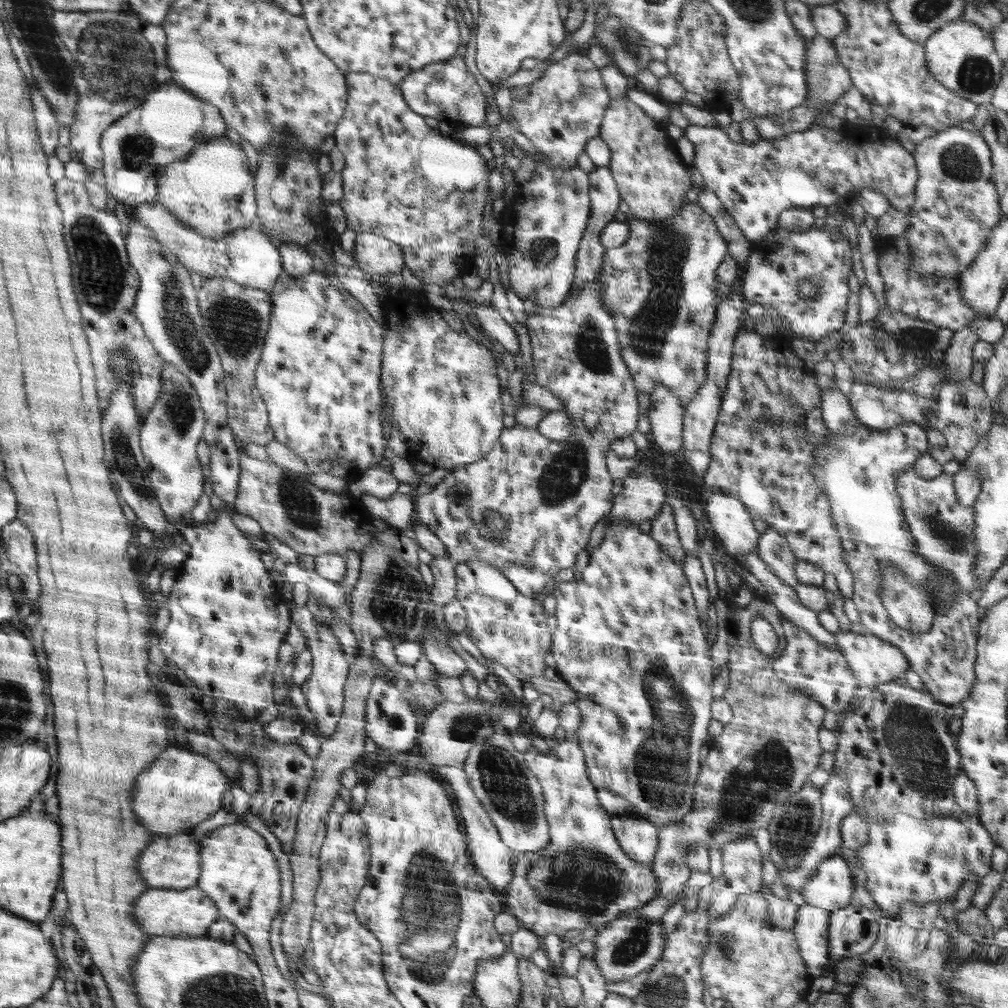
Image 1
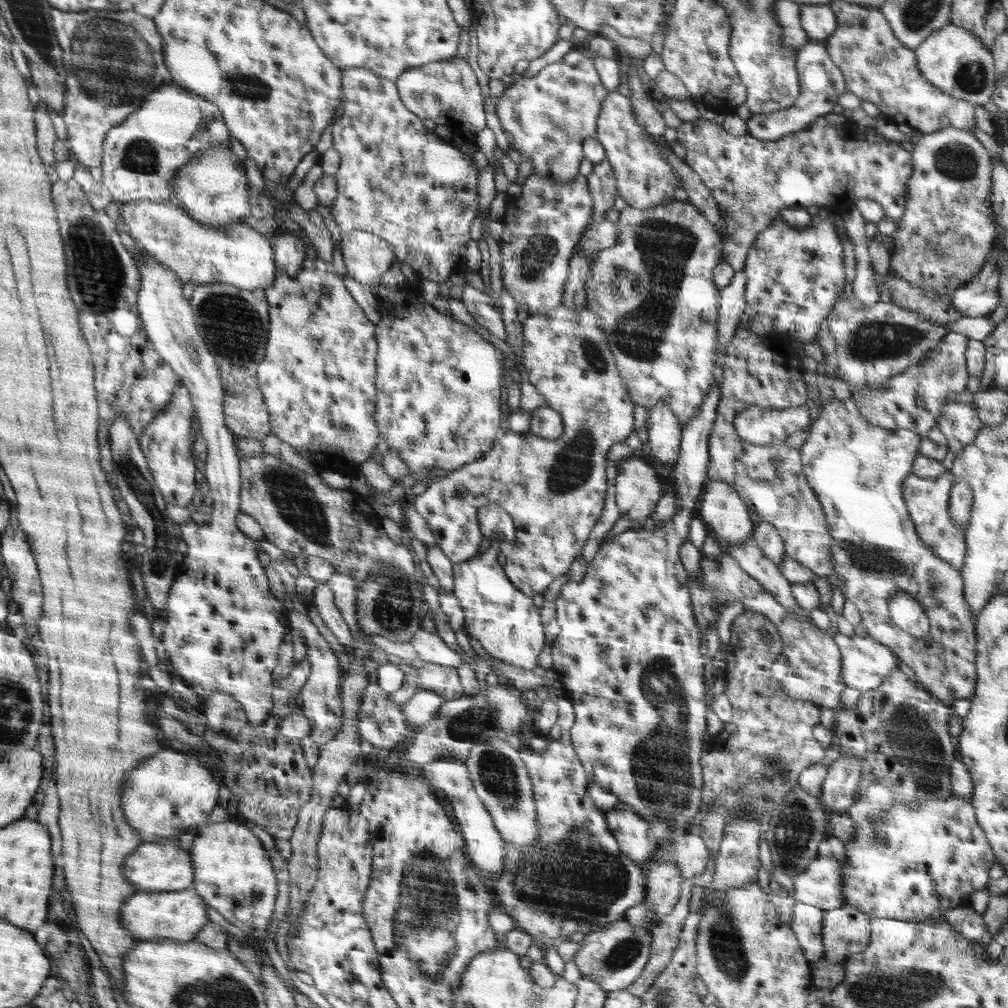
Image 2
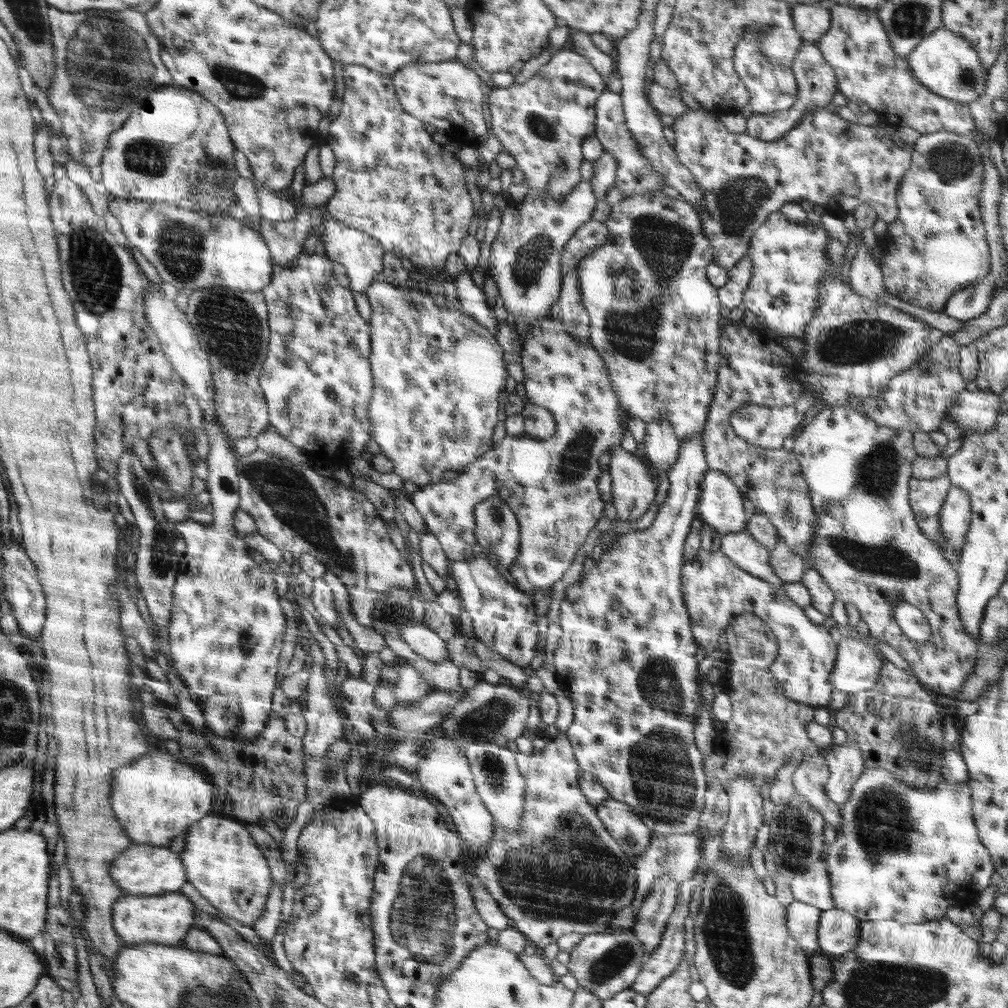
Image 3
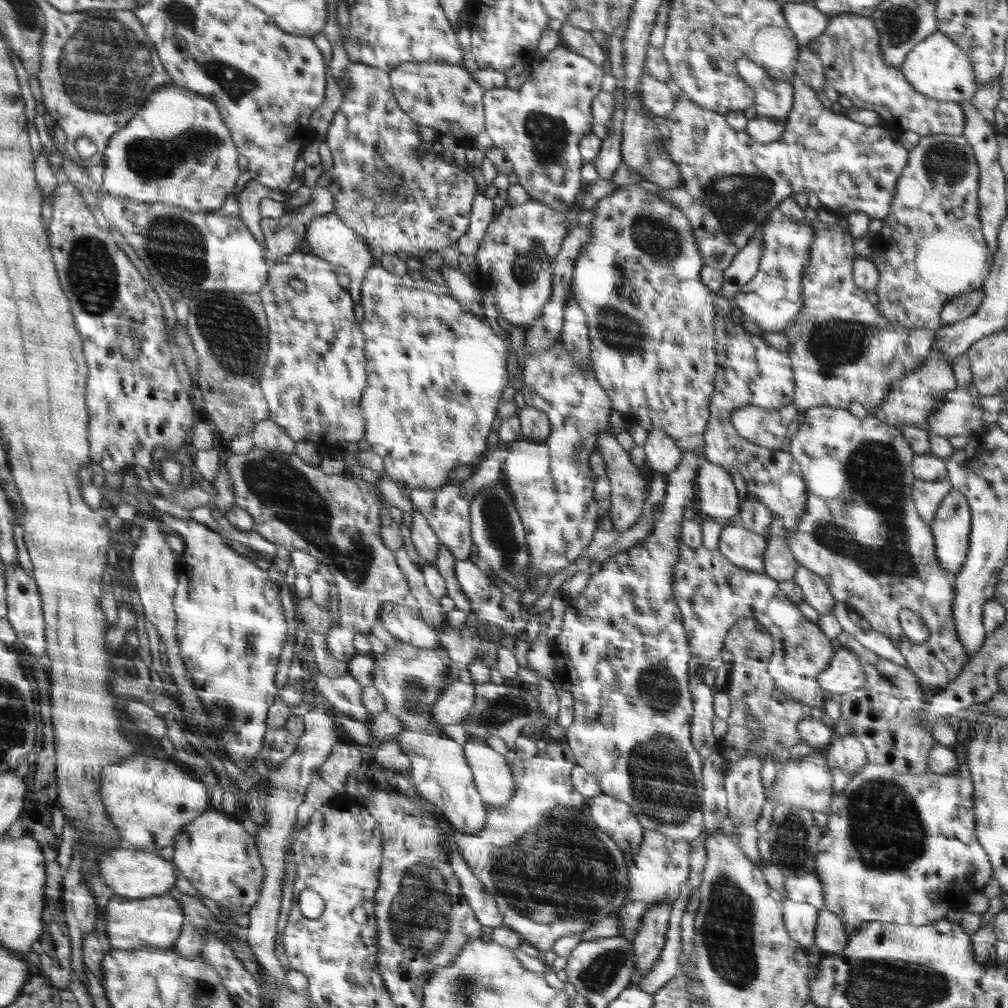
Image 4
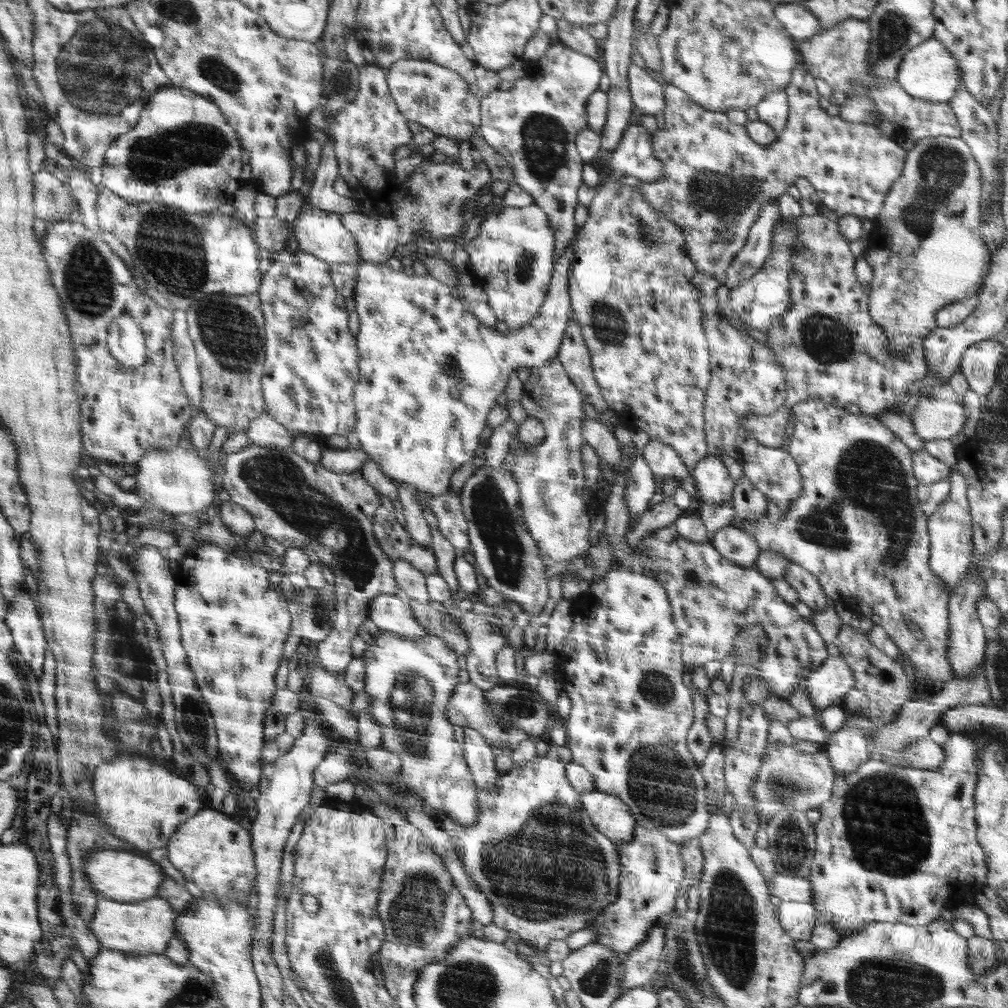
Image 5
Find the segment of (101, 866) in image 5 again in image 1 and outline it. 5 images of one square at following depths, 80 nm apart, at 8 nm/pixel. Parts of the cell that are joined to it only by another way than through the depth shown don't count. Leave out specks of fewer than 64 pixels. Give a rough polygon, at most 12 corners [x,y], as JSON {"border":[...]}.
{"border":[[158,835],[137,870],[150,889],[194,887],[201,843]]}

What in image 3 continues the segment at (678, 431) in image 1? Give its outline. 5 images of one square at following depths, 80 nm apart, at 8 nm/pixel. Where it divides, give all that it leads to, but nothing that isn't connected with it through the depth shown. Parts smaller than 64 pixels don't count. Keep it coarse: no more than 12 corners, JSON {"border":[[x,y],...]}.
{"border":[[666,419],[647,424],[643,452],[663,475],[681,442]]}

